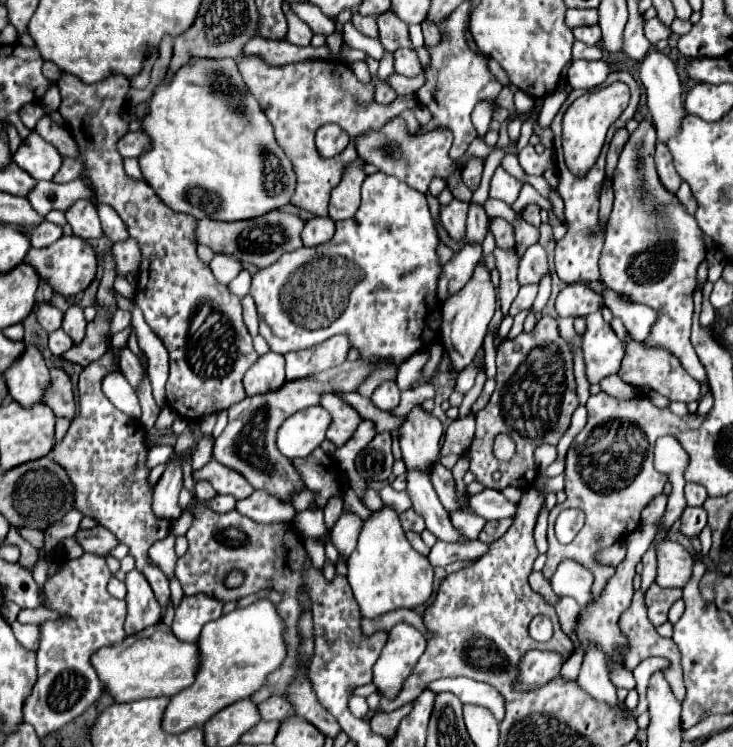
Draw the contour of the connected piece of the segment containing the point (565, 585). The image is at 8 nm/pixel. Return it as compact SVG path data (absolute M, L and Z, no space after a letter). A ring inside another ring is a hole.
M564 560L551 578L551 587L560 597L574 598L582 608L592 602L592 573L574 560ZM580 578L580 580L578 580Z

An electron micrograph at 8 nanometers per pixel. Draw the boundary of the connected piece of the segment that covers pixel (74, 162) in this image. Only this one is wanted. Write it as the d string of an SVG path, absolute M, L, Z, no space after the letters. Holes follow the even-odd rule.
M62 72L58 78L62 104L60 116L78 144L78 158L62 158L62 168L52 182L62 184L76 178L88 180L98 202L110 204L124 220L132 238L138 240L142 262L136 282L136 302L144 312L148 326L158 334L170 354L170 378L166 384L168 406L186 420L198 420L216 410L226 410L242 400L242 376L258 360L252 348L252 336L242 322L240 300L222 284L216 282L208 264L196 256L196 218L182 212L172 212L158 196L124 172L124 160L118 154L118 140L128 132L128 122L120 116L126 106L130 82L124 76L110 76L96 84L84 84L74 74ZM204 306L212 306L210 322L192 326Z

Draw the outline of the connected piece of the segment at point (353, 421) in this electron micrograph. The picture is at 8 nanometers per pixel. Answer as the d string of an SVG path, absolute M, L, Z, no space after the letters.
M328 394L328 396L322 398L320 404L322 404L324 408L328 408L328 412L330 412L330 416L332 416L332 426L328 428L326 438L328 438L332 444L342 446L344 442L348 442L348 440L354 436L358 424L362 422L360 414L358 414L350 404L346 404L344 400L340 400L338 396L330 396L330 394Z

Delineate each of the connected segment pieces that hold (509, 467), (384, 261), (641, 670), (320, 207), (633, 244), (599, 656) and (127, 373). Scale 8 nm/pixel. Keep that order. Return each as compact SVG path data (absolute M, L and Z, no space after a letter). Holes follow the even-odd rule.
M542 316L530 333L522 332L512 340L504 340L496 354L496 366L498 366L498 384L496 390L488 402L488 406L480 412L476 412L476 434L468 448L470 456L470 472L488 488L504 490L506 486L516 486L520 490L526 490L534 484L534 478L538 476L536 464L534 464L534 448L548 440L560 440L564 432L570 426L570 418L574 410L578 408L578 396L576 396L576 382L572 372L572 352L564 338L560 338L558 322L552 316ZM496 434L508 434L512 440L516 440L516 456L512 460L502 462L496 460L496 456L490 452L492 438ZM500 472L502 478L498 482L492 480L492 474Z
M384 172L372 174L372 176L368 176L364 180L364 184L362 184L362 204L360 204L356 216L350 218L350 220L336 222L336 232L334 234L340 236L340 242L336 242L336 244L326 242L326 244L320 244L320 246L314 246L314 248L298 248L296 252L288 252L288 254L280 256L280 260L276 260L276 264L270 264L268 268L258 270L252 276L250 294L254 298L254 302L256 302L258 316L260 316L260 336L268 342L272 352L286 354L286 352L292 352L292 350L306 350L306 348L312 348L312 346L316 346L316 344L320 344L320 342L324 342L324 340L328 340L328 338L332 338L336 334L348 336L350 346L360 352L360 360L366 362L366 364L372 364L372 370L370 370L368 378L356 390L362 396L370 398L372 392L382 382L396 380L396 374L398 374L398 368L400 368L402 362L406 362L410 356L424 350L426 346L430 348L432 344L440 342L440 300L438 300L438 288L436 288L440 272L442 272L442 266L440 266L440 260L438 260L438 254L436 254L440 238L438 238L438 232L434 228L434 222L432 222L432 216L430 216L430 210L428 210L428 204L426 204L426 196L422 192L416 192L414 188L408 188L408 184L388 176Z
M651 657L642 661L634 670L633 676L636 681L636 687L639 693L638 708L632 712L632 716L639 716L642 712L647 711L648 701L646 692L649 684L649 679L652 673L656 670L663 670L669 665L668 660L661 657Z
M248 56L238 62L238 72L244 84L258 100L260 108L274 126L278 144L288 152L294 162L298 186L292 204L312 212L314 216L328 216L330 190L340 182L344 166L358 158L356 146L350 140L346 150L334 158L322 158L314 144L314 134L324 124L338 124L350 134L350 138L362 136L368 130L380 130L388 120L400 116L404 110L416 108L416 94L398 96L390 106L380 106L374 102L372 84L362 84L356 80L348 64L332 60L306 60L288 66L268 66L258 56Z
M648 120L640 122L640 128L630 136L624 146L616 172L614 172L614 208L606 224L604 248L600 254L600 280L622 294L628 294L634 302L646 304L656 312L656 324L652 332L644 340L646 348L664 348L672 352L680 364L688 370L692 378L700 384L706 384L706 372L700 364L692 344L690 344L690 326L692 326L692 292L696 288L696 268L706 256L706 248L702 242L702 232L694 220L694 216L686 214L680 200L670 194L658 180L654 168L654 146L656 146L656 130Z
M590 646L584 654L582 668L578 674L578 684L596 700L602 700L606 704L618 704L616 698L616 686L612 684L606 668L606 656L600 652L600 648Z
M124 348L120 352L120 368L124 378L130 382L130 386L136 390L140 386L140 382L144 380L144 366L140 364L140 360L132 354L130 348Z

